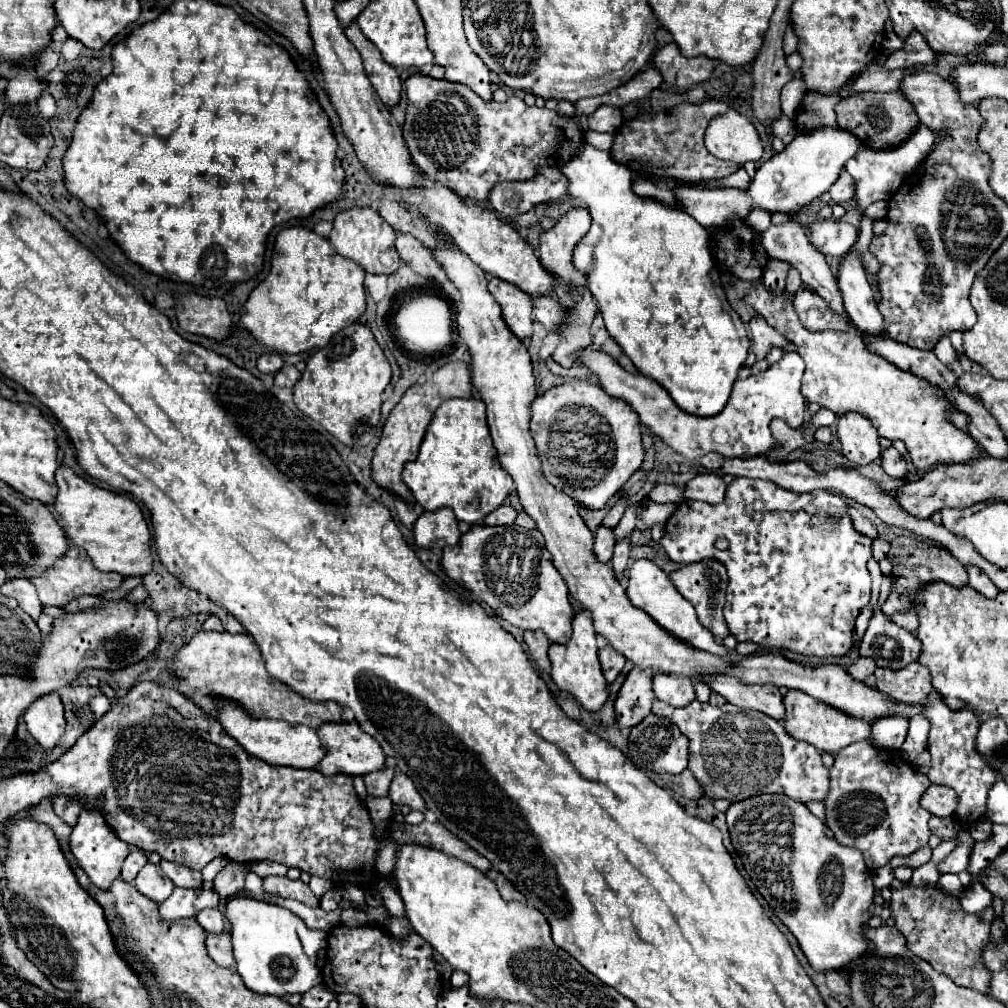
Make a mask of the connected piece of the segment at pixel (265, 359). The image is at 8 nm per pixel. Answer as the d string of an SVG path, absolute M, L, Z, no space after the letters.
M263 354L259 360L257 360L257 368L259 372L267 372L267 374L275 374L279 372L283 366L283 358L279 354Z

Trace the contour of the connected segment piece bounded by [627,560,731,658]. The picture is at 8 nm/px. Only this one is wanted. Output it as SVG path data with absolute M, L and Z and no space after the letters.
M635 560L631 570L629 570L629 582L627 582L627 598L631 600L633 606L645 610L659 626L665 626L671 634L677 634L677 638L689 642L691 646L699 648L699 650L705 650L705 652L711 652L711 654L719 654L719 656L729 656L727 648L721 646L713 634L709 634L709 630L705 630L699 620L697 620L697 614L691 606L689 600L681 598L681 594L677 594L677 588L673 586L673 582L669 580L669 576L657 566L653 564L651 560Z

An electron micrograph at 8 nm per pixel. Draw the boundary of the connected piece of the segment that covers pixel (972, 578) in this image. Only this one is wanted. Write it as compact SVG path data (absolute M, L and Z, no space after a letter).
M967 566L967 574L969 574L969 586L975 588L977 592L981 592L987 598L995 598L999 594L997 586L991 582L991 578L977 566Z

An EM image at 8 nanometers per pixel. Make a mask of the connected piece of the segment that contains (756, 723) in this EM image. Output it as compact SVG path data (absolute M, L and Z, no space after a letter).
M661 700L653 702L653 714L669 718L673 724L679 726L679 730L689 738L689 770L701 784L705 796L709 800L731 800L741 802L751 796L759 794L785 794L797 802L823 802L825 794L829 792L829 770L821 762L821 752L807 744L791 738L783 724L773 720L771 716L765 716L763 712L755 710L743 710L733 704L725 704L721 708L703 704L703 702L691 702L685 708L673 708Z

